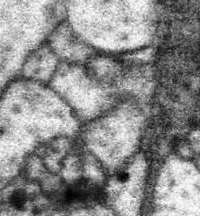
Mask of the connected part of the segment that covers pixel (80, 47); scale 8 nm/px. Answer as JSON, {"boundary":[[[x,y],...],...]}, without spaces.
{"boundary":[[[66,22],[56,26],[52,34],[45,39],[45,44],[60,60],[66,59],[70,62],[86,62],[89,57],[100,54],[98,48],[80,40]]]}

